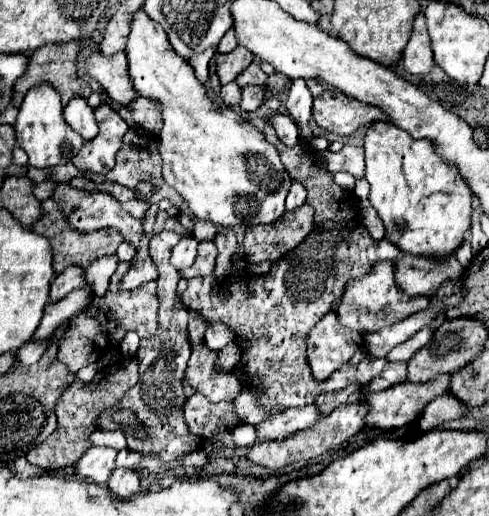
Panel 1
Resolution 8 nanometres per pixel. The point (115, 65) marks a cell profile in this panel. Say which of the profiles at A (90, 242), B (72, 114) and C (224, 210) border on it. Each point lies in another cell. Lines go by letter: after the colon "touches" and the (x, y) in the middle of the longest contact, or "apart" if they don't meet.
A: apart
B: apart
C: touches (129, 75)

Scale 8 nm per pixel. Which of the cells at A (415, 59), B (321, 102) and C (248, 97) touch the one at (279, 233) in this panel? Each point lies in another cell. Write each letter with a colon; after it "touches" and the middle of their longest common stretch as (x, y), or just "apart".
A: apart
B: apart
C: apart

